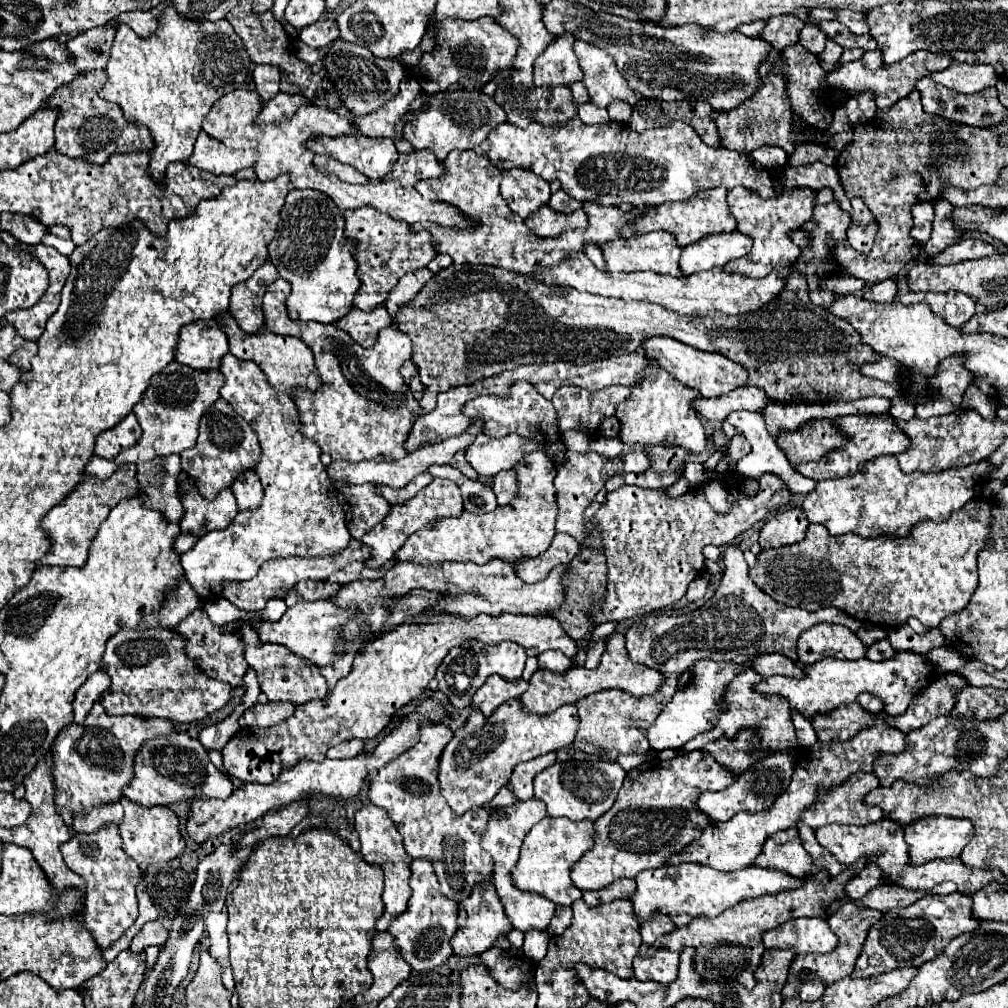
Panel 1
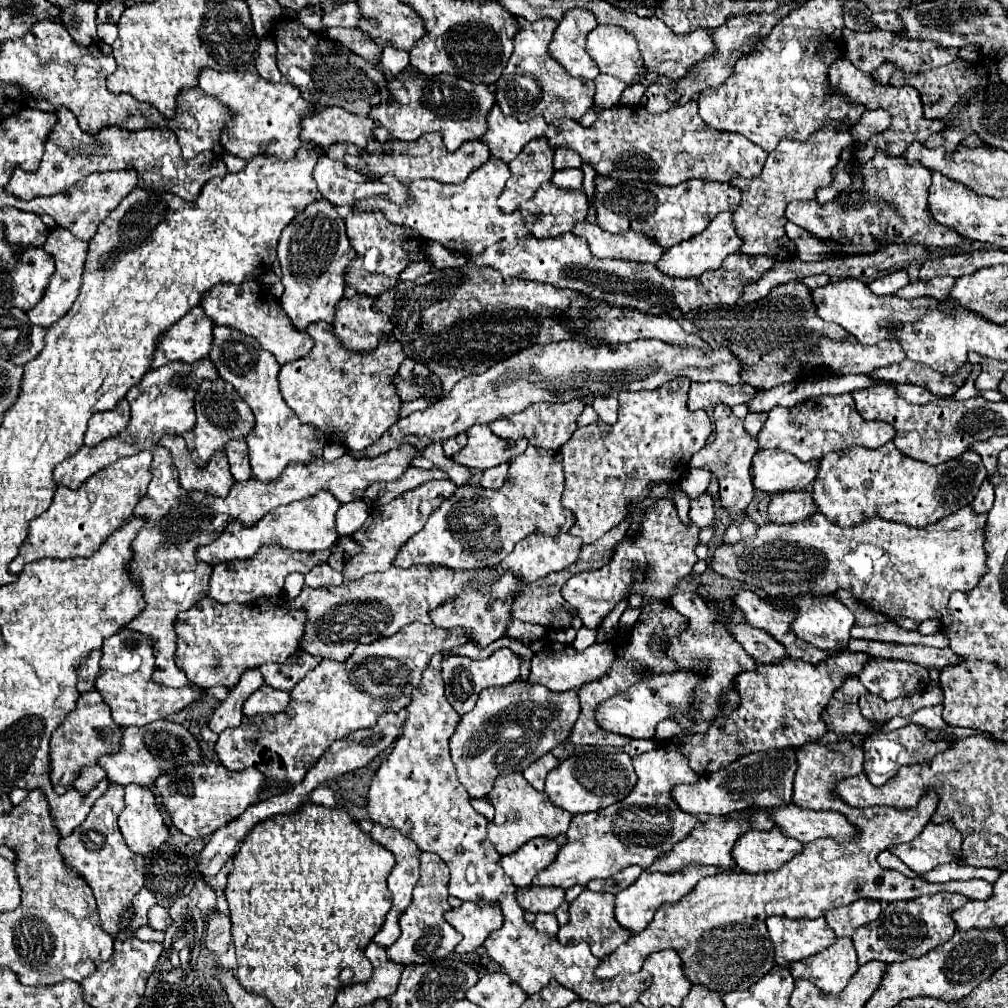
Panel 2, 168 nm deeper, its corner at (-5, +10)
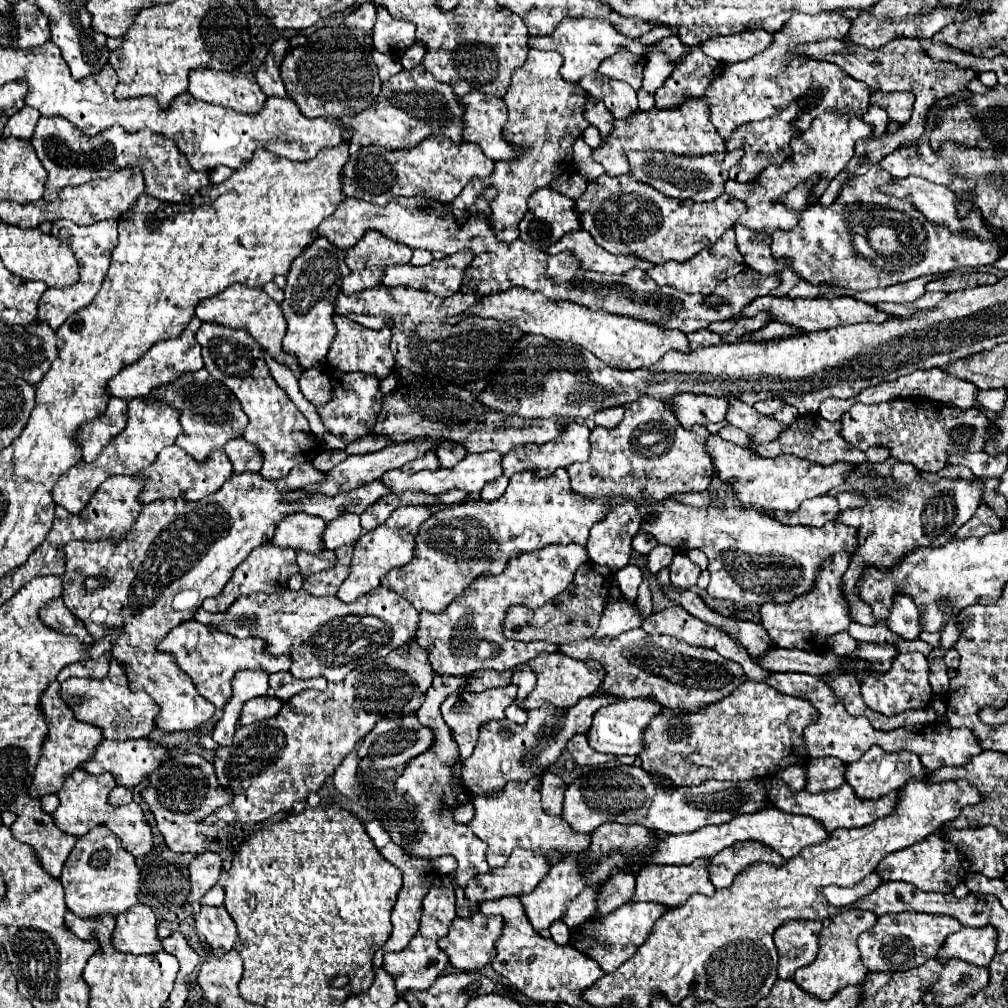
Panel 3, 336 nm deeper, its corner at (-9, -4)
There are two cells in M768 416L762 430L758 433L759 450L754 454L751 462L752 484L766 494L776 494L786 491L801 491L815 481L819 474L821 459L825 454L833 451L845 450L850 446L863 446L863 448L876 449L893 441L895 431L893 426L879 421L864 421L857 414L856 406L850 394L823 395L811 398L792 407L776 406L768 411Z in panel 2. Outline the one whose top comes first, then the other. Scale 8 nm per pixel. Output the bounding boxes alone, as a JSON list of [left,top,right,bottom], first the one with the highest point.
[[758,394,893,462],[751,448,821,494]]

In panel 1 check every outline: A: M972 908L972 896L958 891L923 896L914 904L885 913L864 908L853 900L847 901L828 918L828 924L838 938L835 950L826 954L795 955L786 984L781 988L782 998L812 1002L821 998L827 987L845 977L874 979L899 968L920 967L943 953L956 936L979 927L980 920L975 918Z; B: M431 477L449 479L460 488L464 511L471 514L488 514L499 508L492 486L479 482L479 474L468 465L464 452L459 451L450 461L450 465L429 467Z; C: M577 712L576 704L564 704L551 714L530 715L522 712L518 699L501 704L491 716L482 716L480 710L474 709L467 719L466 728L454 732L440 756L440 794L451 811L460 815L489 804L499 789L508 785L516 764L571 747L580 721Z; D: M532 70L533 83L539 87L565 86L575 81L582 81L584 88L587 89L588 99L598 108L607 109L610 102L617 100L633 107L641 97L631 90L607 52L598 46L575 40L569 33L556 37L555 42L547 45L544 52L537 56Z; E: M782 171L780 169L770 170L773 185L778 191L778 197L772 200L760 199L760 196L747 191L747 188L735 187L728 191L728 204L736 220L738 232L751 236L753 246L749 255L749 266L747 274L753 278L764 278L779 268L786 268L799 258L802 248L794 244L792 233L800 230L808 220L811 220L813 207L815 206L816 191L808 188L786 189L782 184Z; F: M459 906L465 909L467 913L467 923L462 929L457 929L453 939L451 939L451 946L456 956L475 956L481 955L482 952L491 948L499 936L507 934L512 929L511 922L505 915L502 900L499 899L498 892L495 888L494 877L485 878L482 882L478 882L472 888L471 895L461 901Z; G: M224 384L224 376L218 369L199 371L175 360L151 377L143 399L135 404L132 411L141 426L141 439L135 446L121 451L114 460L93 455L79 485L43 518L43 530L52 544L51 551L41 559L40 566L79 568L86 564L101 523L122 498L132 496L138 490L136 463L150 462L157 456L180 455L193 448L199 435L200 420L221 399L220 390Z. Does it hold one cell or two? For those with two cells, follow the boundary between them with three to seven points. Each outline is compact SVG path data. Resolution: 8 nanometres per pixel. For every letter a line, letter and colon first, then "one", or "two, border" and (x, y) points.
A: two, border (884, 913), (868, 930), (862, 948), (854, 961), (850, 976)
B: two, border (450, 465), (456, 467), (468, 477), (477, 480)
C: one
D: two, border (575, 40), (572, 43), (572, 50), (582, 72), (582, 80)
E: one
F: one
G: two, border (135, 463), (121, 463), (106, 478), (97, 478), (94, 475), (88, 474), (84, 475)

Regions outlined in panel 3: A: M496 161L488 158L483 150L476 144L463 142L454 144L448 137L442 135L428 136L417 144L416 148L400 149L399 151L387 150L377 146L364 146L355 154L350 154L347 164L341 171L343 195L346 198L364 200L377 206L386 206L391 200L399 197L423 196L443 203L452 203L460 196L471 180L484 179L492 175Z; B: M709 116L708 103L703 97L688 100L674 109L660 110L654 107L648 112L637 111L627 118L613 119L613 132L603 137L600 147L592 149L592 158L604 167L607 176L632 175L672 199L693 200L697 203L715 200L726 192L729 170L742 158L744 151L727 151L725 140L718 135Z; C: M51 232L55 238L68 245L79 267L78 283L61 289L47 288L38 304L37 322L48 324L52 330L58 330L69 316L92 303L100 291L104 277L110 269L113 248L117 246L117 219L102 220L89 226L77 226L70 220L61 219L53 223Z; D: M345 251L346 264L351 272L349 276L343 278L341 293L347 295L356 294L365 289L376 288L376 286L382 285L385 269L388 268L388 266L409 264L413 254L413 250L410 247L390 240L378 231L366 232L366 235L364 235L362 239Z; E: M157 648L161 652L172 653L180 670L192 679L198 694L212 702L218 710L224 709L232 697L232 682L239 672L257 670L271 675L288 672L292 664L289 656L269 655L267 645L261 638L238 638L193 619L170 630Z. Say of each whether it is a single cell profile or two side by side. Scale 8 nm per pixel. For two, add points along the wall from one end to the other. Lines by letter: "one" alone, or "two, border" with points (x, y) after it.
A: one
B: two, border (727, 151), (702, 155), (676, 155), (655, 150), (632, 150), (627, 156), (631, 174)
C: one
D: one
E: one

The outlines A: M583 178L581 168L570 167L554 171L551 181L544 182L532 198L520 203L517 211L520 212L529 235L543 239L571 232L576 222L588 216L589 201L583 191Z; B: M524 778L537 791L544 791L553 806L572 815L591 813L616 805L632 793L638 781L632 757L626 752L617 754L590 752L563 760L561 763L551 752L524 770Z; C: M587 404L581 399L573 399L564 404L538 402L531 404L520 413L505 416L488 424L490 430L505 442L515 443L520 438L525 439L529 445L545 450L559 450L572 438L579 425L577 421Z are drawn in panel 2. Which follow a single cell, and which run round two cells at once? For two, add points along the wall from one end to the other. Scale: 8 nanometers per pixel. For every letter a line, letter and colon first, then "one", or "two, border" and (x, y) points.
A: two, border (550, 181), (554, 181), (560, 186), (580, 189), (582, 191)
B: two, border (559, 763), (546, 776), (544, 790)
C: one

